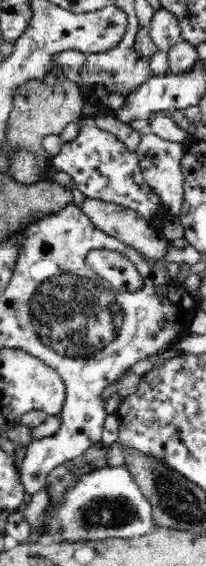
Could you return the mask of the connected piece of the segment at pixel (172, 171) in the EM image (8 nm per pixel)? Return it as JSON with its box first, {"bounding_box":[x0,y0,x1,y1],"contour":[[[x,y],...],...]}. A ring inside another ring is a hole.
{"bounding_box":[136,131,186,218],"contour":[[[146,131],[141,134],[141,142],[136,151],[139,166],[142,169],[141,175],[145,183],[159,196],[160,204],[170,218],[177,217],[180,214],[184,202],[183,175],[180,165],[182,153],[186,147],[186,144],[169,142]]]}

